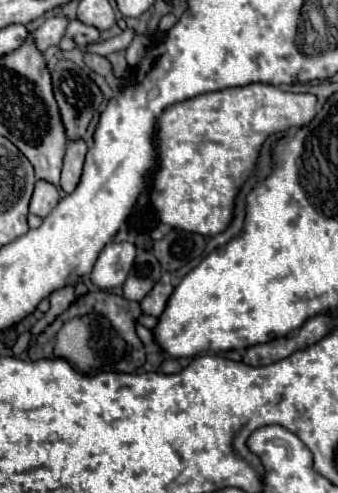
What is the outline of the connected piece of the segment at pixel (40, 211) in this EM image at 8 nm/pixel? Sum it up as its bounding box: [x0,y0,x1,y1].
[30,180,60,218]

